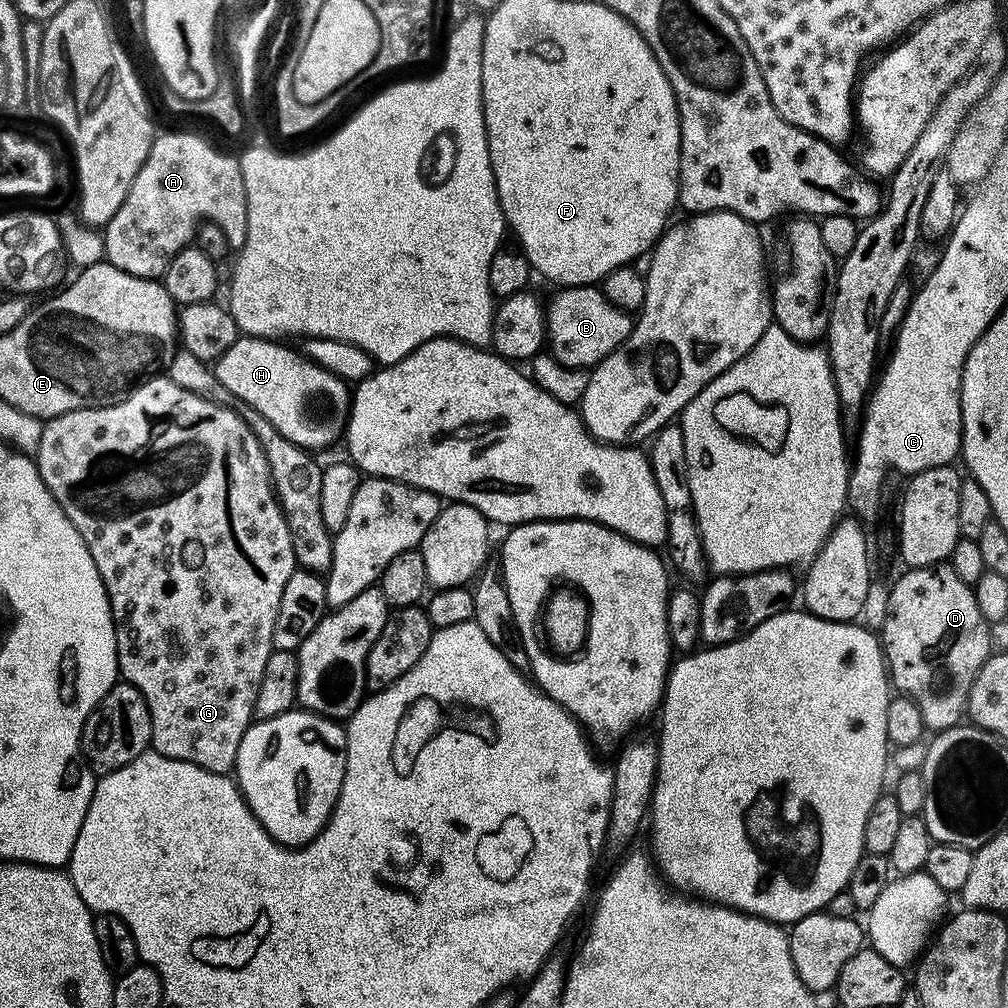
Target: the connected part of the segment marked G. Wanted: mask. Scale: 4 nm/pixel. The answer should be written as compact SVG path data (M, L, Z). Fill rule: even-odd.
M160 374L133 388L116 404L105 408L74 410L47 421L34 459L42 482L58 506L62 506L66 518L70 518L82 542L86 542L86 550L90 550L94 566L98 566L98 574L112 607L116 666L123 683L135 686L146 702L152 727L151 751L171 760L190 762L207 772L231 773L236 767L238 746L254 720L254 702L258 698L262 670L266 670L266 658L270 658L274 651L272 635L274 618L278 618L278 602L282 602L286 581L298 567L294 547L291 546L292 535L276 500L276 491L272 489L272 472L258 438L254 438L250 426L242 422L237 409L206 402L206 398L198 398L198 394L182 390L182 386L174 386L167 375Z

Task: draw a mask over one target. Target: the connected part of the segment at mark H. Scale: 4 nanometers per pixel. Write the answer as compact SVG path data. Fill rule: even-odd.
M241 335L239 340L214 362L218 382L242 398L282 438L290 438L300 448L328 448L343 437L348 423L350 388L330 370L315 364L307 356L287 348L287 343L262 336Z

